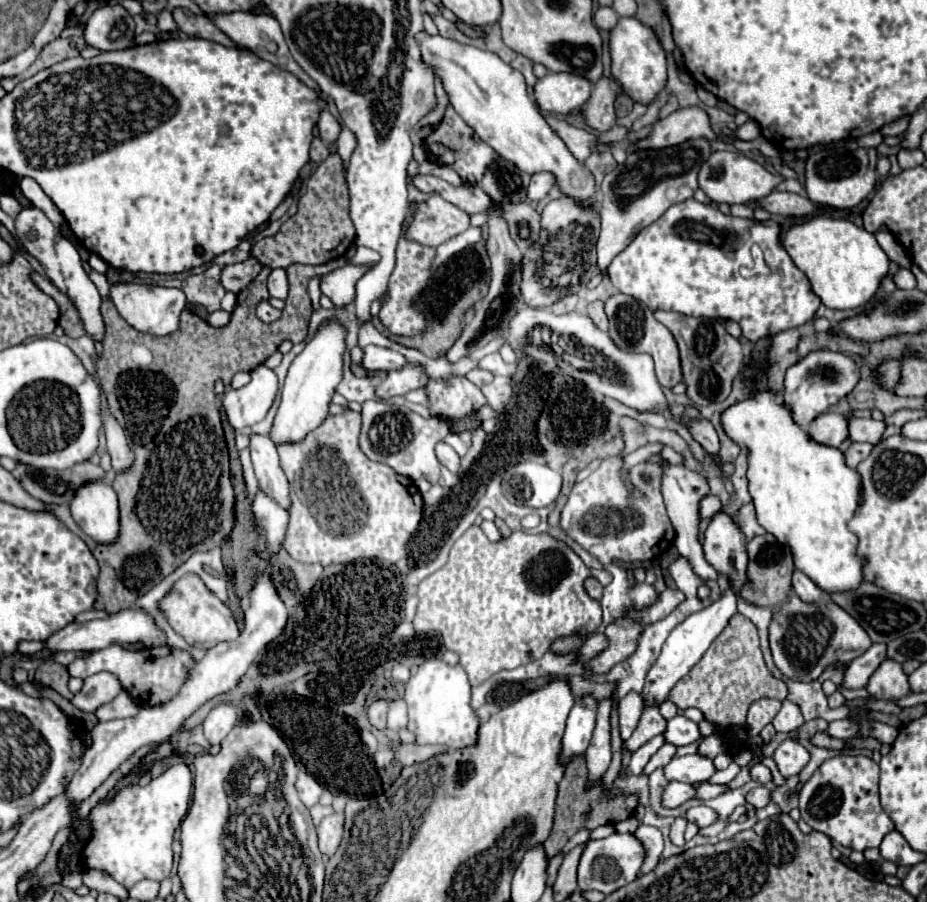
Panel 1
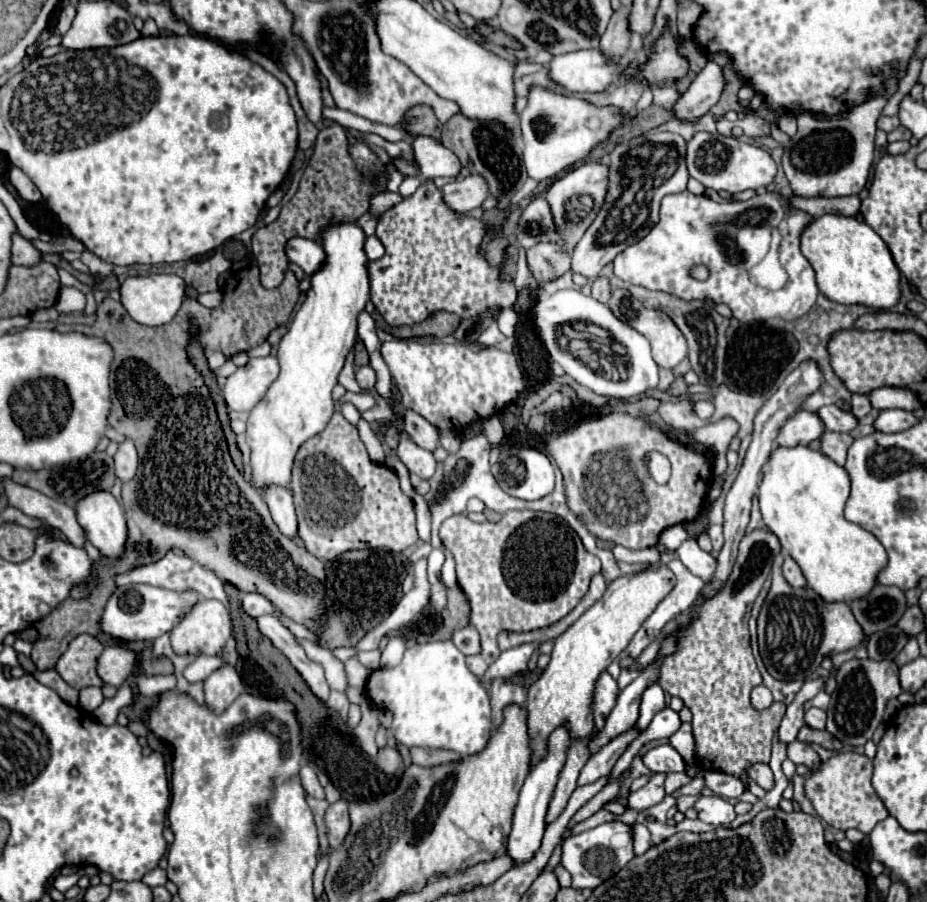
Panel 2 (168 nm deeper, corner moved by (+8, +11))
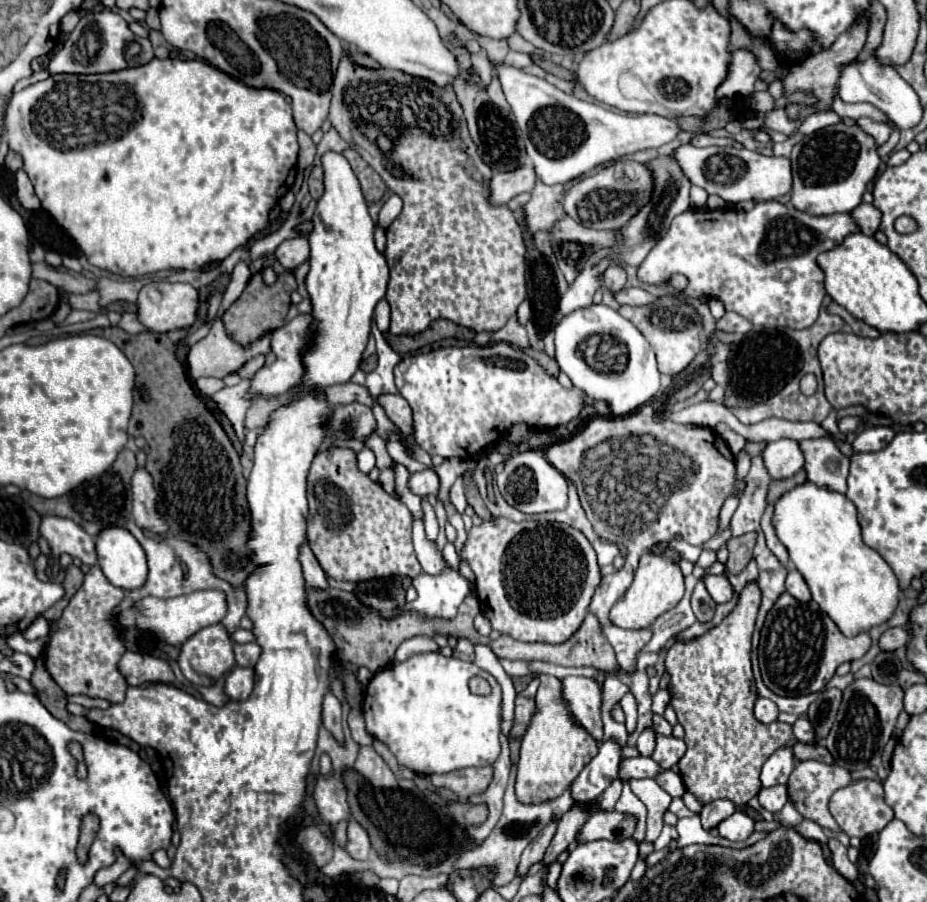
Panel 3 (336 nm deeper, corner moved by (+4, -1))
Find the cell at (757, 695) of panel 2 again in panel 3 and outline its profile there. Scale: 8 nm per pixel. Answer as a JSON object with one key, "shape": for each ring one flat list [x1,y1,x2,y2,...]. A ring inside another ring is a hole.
{"shape":[[758,698,756,704,754,704,754,714,756,714,756,718,760,722,768,724,768,722,774,722,778,718,778,708,776,708,776,704,772,700]]}

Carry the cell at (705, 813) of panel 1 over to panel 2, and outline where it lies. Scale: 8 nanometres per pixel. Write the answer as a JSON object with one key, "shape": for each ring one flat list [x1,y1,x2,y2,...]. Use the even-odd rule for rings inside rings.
{"shape":[[720,796,700,798,694,808,698,810,698,818,702,822,708,822,708,824,714,824,714,826,730,824,736,818,734,806,728,800,720,798]]}

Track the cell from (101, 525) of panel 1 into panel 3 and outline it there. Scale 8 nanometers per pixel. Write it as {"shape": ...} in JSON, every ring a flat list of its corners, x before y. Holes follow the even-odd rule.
{"shape":[[102,528,96,536,96,554,98,566,114,586,132,590,144,584,148,572,146,554,126,528]]}

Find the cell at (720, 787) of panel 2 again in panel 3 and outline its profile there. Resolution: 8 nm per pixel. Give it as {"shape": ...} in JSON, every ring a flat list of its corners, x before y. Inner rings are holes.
{"shape":[[722,798,722,800,712,800,712,802,708,802,708,804,702,808,702,812,700,812,702,826,704,826,706,830,710,830,710,828,718,826,720,820,728,818,728,816,734,814,734,812,736,812,736,804,734,804,732,800,726,800,726,798]]}

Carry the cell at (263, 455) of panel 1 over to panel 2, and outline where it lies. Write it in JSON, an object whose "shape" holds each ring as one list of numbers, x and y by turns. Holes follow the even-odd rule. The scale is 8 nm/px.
{"shape":[[270,486,264,492,264,500,270,508,270,514,278,526,278,530,296,540,298,538,298,522,296,522,296,512,294,512,294,504,292,504,292,492,288,492,286,488,280,486]]}

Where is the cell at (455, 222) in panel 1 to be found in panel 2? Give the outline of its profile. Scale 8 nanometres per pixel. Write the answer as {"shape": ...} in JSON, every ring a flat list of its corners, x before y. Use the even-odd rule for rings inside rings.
{"shape":[[470,174,468,178,458,176,454,182,446,184,442,192,446,204,456,212,470,212,474,208,480,208,482,202,490,196,488,182,486,178,480,178,480,174]]}

